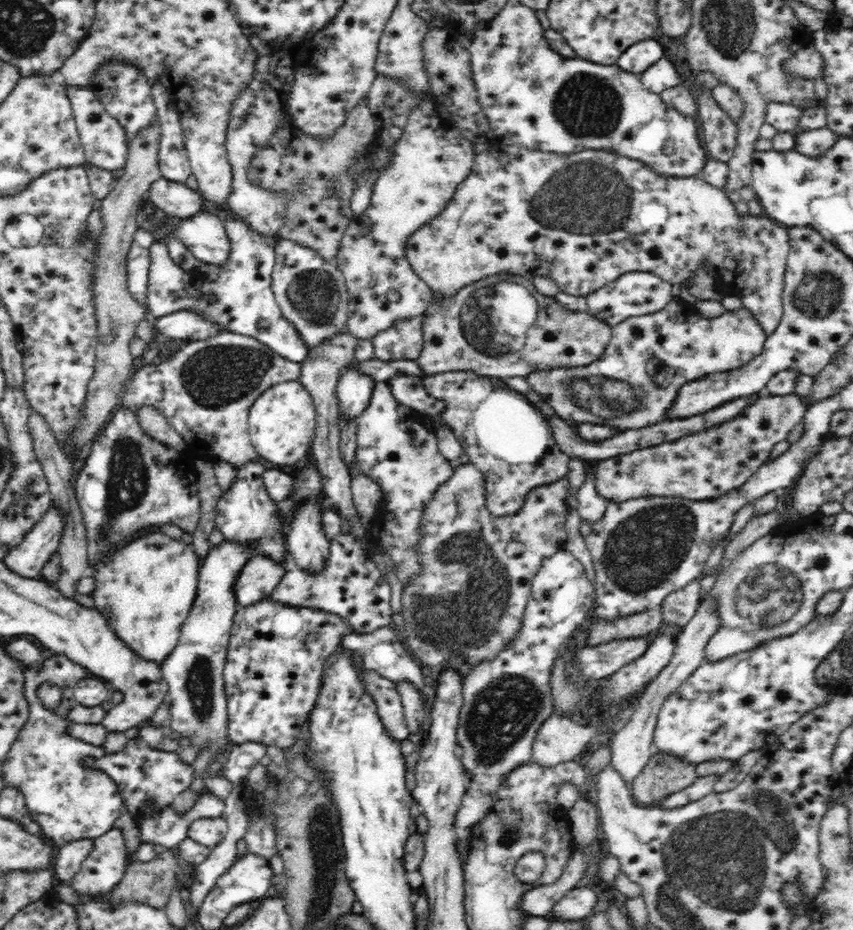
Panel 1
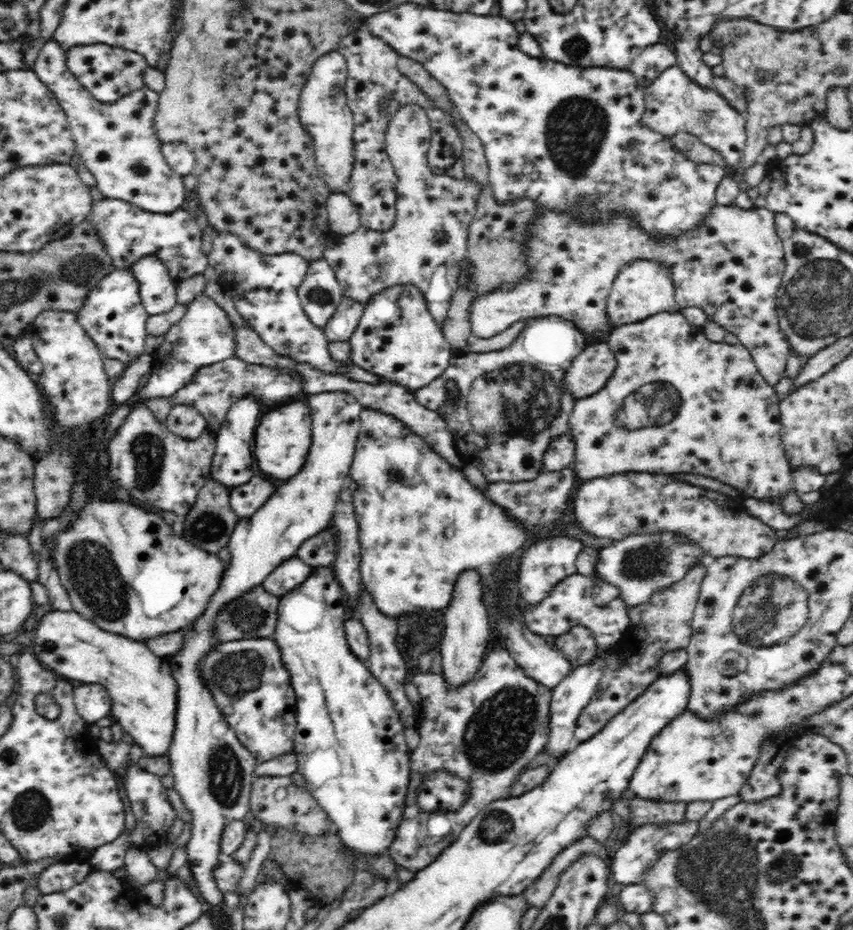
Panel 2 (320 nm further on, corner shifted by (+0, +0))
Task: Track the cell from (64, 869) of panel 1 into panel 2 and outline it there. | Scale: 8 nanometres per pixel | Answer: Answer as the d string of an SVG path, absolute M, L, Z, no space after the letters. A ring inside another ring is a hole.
M55 863L38 876L37 888L40 895L64 892L81 884L92 871L89 864L62 864Z

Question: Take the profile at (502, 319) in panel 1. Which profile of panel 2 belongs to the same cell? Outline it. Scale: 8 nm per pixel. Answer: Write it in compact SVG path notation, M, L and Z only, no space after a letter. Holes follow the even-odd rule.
M607 342L587 344L568 367L564 385L576 399L594 396L612 380L616 365Z

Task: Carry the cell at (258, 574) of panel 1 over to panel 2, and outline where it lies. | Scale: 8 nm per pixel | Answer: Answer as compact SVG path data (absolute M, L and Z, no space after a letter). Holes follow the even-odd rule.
M294 556L277 566L261 584L270 594L282 597L299 587L306 580L312 568Z

